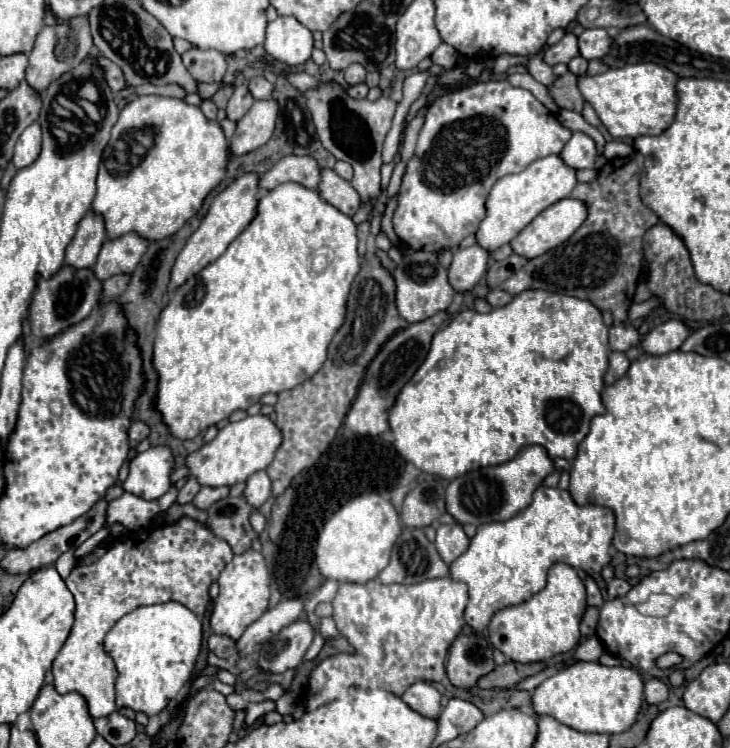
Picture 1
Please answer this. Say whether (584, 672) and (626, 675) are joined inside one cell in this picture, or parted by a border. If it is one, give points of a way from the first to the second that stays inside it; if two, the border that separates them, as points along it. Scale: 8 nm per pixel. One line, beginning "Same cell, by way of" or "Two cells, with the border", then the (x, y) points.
Same cell, by way of (592, 690)

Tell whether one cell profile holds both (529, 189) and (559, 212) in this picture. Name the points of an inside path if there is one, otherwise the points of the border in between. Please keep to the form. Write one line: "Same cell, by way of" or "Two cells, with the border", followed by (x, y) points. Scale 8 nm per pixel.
Two cells, with the border (510, 244), (510, 241), (540, 215), (544, 209), (562, 199), (571, 198)

